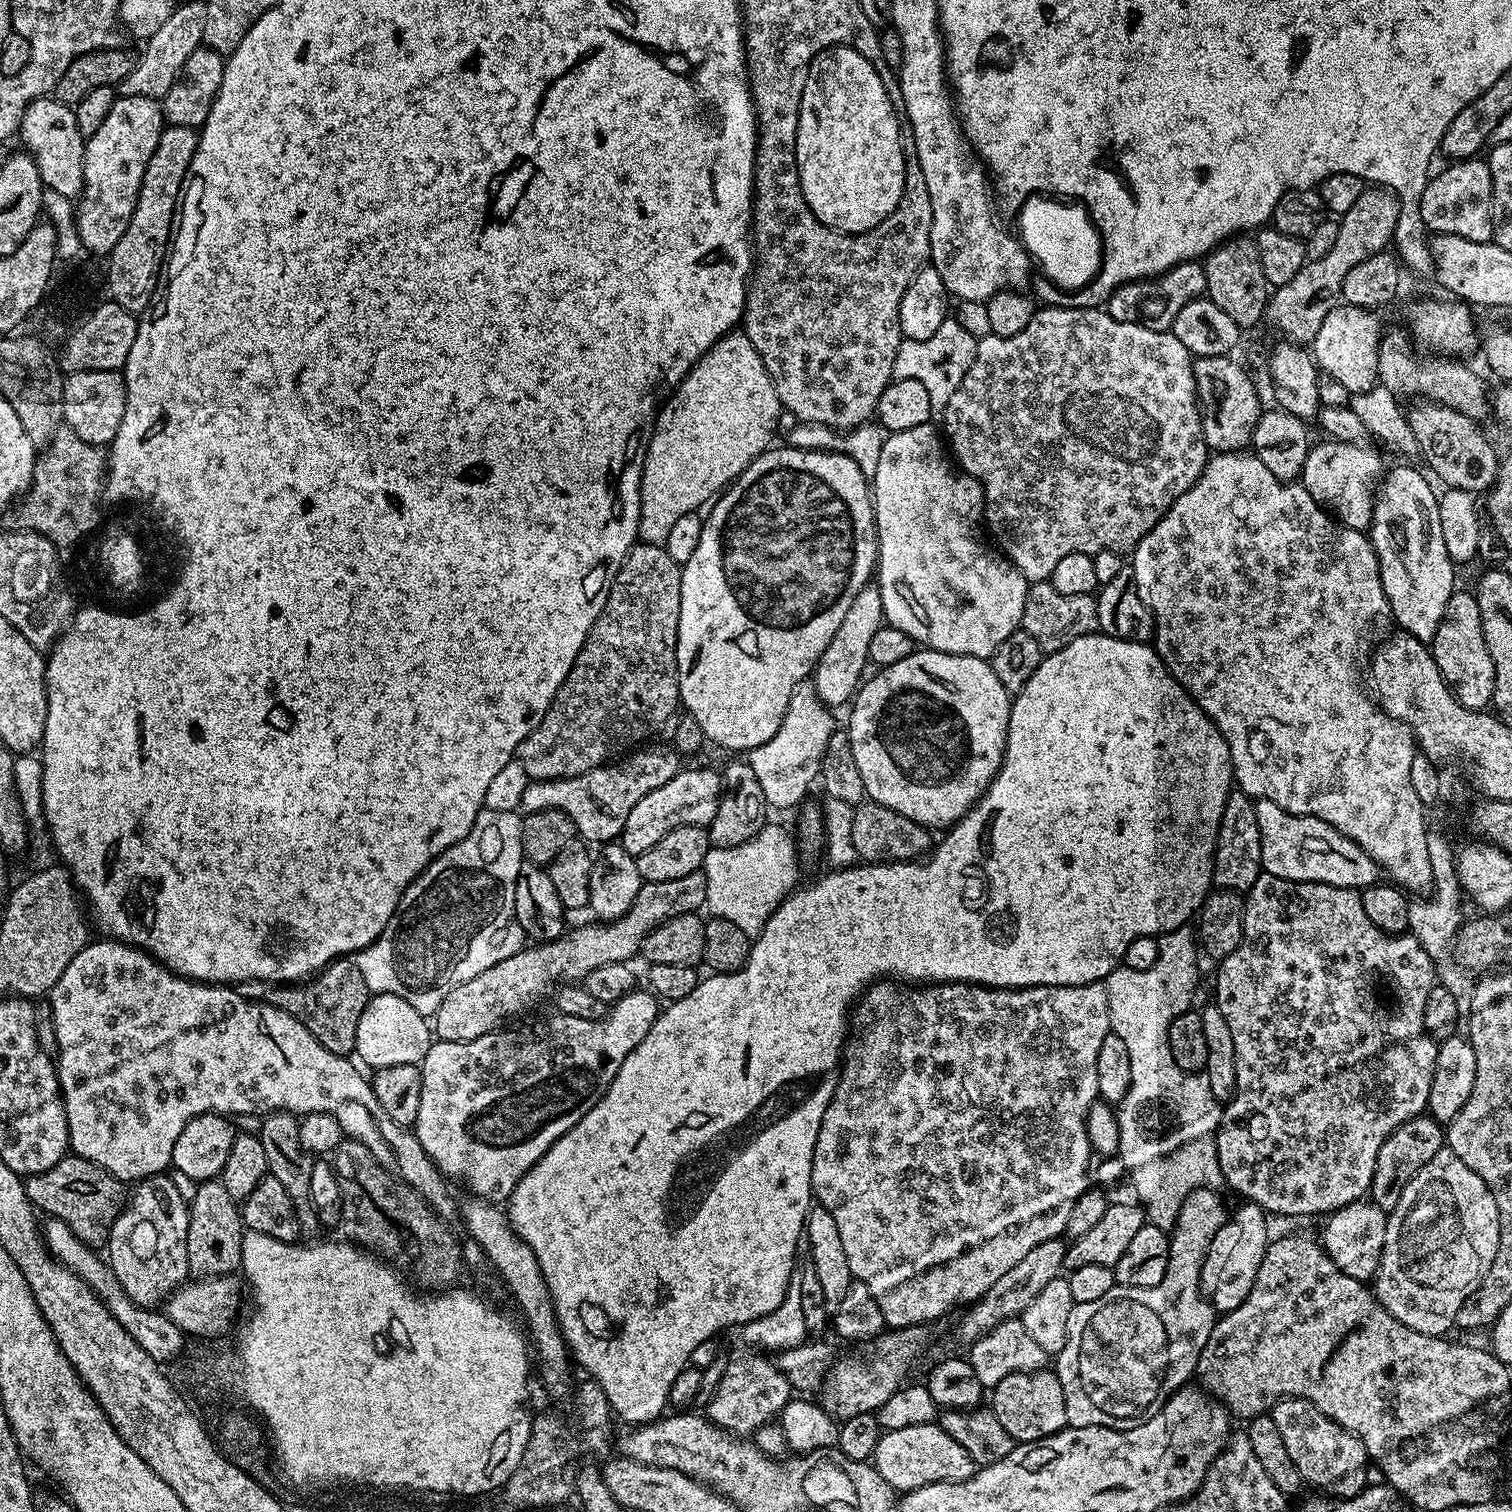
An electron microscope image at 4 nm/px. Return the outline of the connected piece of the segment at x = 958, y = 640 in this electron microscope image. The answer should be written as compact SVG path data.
M931 423L923 424L922 426L914 426L910 430L902 430L901 432L894 432L884 437L884 445L882 452L879 455L879 463L877 473L870 477L870 491L874 501L874 511L876 513L876 547L878 549L878 583L880 586L880 593L882 594L882 610L884 611L884 619L889 625L898 630L902 630L902 634L906 634L911 640L916 641L917 645L923 646L925 649L933 652L949 652L950 654L966 654L967 656L982 656L990 658L998 650L998 646L1002 646L1002 642L1006 642L1006 638L1010 638L1010 634L1014 634L1021 627L1023 622L1023 607L1026 606L1026 598L1030 587L1030 581L1026 579L1016 569L1015 564L1008 559L1005 553L999 550L988 552L988 548L979 540L980 528L982 532L982 521L984 518L984 486L979 480L972 476L965 474L963 471L958 470L957 465L950 459L949 449L946 447L945 441L942 439L941 433L932 429Z

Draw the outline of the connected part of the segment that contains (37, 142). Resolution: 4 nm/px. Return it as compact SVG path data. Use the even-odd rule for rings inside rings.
M51 95L40 96L22 114L18 140L21 140L40 171L40 181L49 193L79 197L84 189L84 145L86 138L78 130L73 105L64 104Z

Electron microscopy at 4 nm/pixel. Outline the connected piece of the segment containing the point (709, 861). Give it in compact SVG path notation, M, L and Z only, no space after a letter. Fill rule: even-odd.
M768 822L754 838L738 846L711 847L704 859L702 876L706 888L705 907L709 913L736 924L755 938L760 936L774 910L799 883L796 846L784 827Z

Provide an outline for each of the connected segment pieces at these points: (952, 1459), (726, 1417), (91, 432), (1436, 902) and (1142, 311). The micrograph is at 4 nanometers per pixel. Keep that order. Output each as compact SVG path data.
M935 1422L907 1426L893 1432L885 1431L881 1435L880 1441L877 1442L874 1467L878 1470L878 1474L882 1474L882 1478L886 1478L886 1482L891 1488L895 1488L897 1493L903 1494L918 1490L922 1486L930 1486L934 1482L962 1482L973 1476L978 1465L972 1461L970 1454L966 1454L966 1450L962 1450L962 1446L958 1446L958 1442L954 1442L954 1438L950 1438L950 1434L946 1434L946 1430L942 1430L939 1423Z
M758 1355L762 1356L744 1356L741 1360L733 1359L729 1363L728 1371L722 1374L721 1380L711 1393L712 1401L706 1409L708 1419L731 1432L733 1436L751 1437L760 1428L775 1421L794 1396L793 1386L780 1373L780 1367L771 1359L767 1360L767 1355Z
M86 370L73 372L64 381L64 424L82 438L87 444L101 446L111 445L112 439L118 434L118 426L122 426L122 414L126 414L126 382L123 371L117 370Z
M1454 888L1454 890L1444 891L1442 896L1413 899L1408 905L1408 927L1411 935L1417 936L1420 945L1430 954L1437 981L1454 996L1460 1015L1468 1016L1471 1012L1476 978L1455 957L1456 936L1464 924L1460 910L1460 896L1462 900L1461 891Z
M1187 260L1151 280L1131 280L1129 284L1114 289L1108 295L1106 311L1118 322L1130 322L1146 326L1146 330L1166 332L1171 329L1174 318L1178 318L1178 310L1182 310L1186 302L1201 299L1207 290L1203 263L1200 260Z

